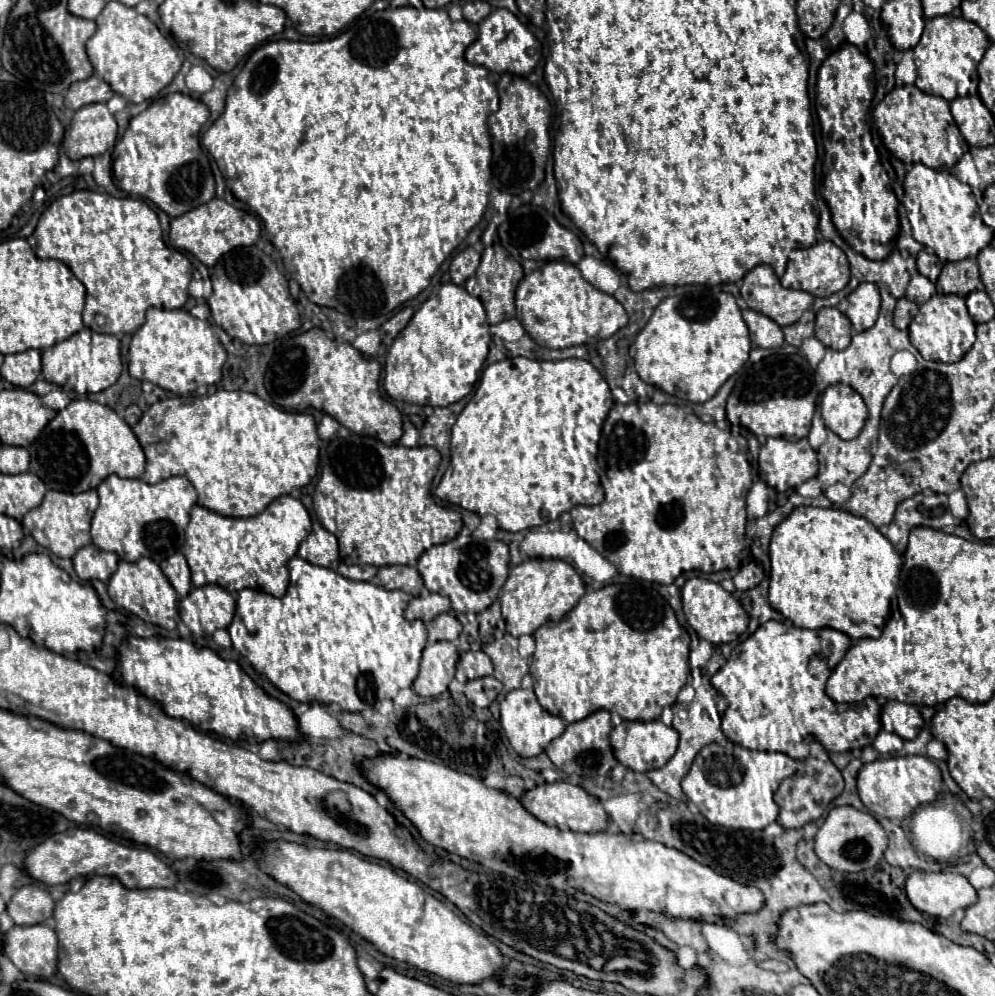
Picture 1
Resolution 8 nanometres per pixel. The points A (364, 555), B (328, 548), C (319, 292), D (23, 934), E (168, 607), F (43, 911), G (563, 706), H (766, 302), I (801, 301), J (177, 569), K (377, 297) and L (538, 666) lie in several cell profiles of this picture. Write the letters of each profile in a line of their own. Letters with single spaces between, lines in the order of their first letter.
A
B
C K
D
E
F
G L
H I
J

